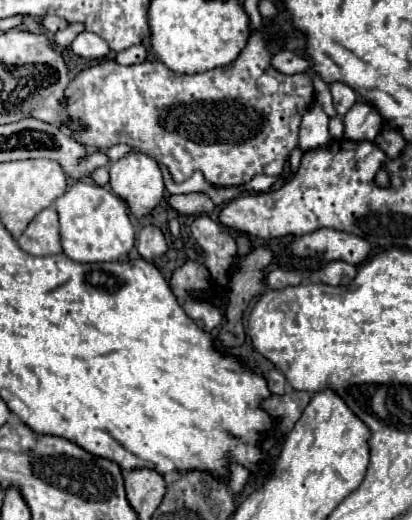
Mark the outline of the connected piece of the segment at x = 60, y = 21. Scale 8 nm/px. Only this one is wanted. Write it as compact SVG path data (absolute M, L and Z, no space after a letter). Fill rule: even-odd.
M46 16L46 18L42 20L42 26L44 26L50 34L54 34L54 32L58 32L58 30L64 30L64 28L68 26L68 22L66 22L64 18L58 18L58 16Z

